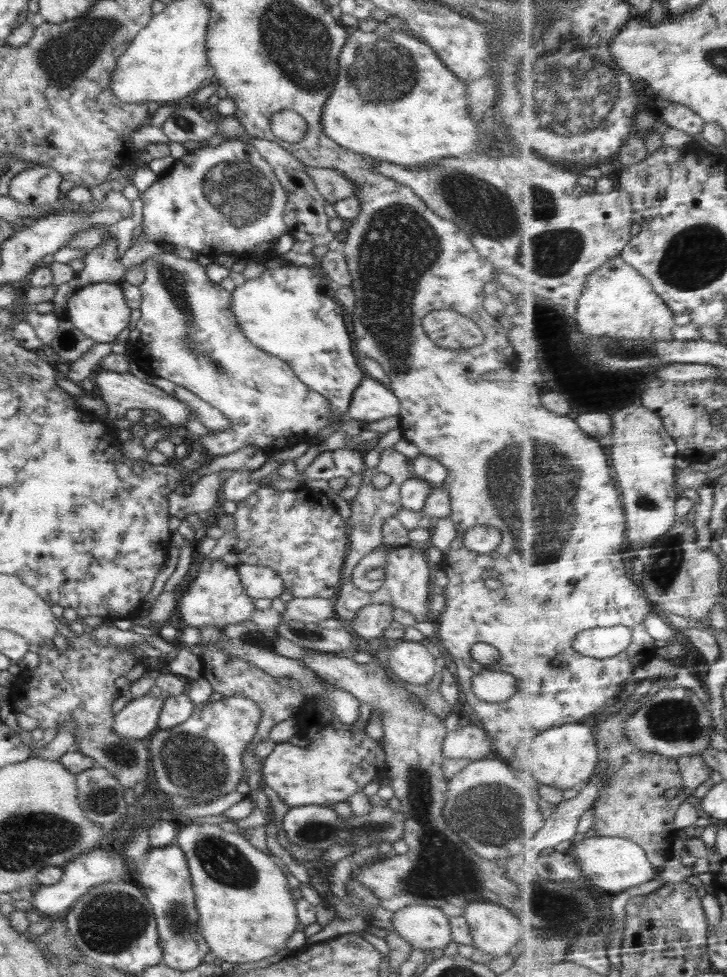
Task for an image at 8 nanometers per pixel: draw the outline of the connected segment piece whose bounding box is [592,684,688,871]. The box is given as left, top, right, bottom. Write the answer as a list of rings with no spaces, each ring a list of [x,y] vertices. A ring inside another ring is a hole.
[[[666,685],[656,688],[639,701],[632,701],[622,707],[617,714],[609,715],[596,726],[596,739],[599,742],[601,760],[608,760],[610,767],[608,783],[604,793],[598,797],[593,829],[597,835],[624,837],[639,842],[649,854],[651,861],[660,871],[672,856],[674,842],[680,837],[682,830],[676,828],[676,816],[680,806],[687,801],[686,780],[682,776],[682,767],[678,757],[641,749],[640,746],[628,738],[624,730],[628,718],[646,702],[652,702],[654,696],[664,691]]]

